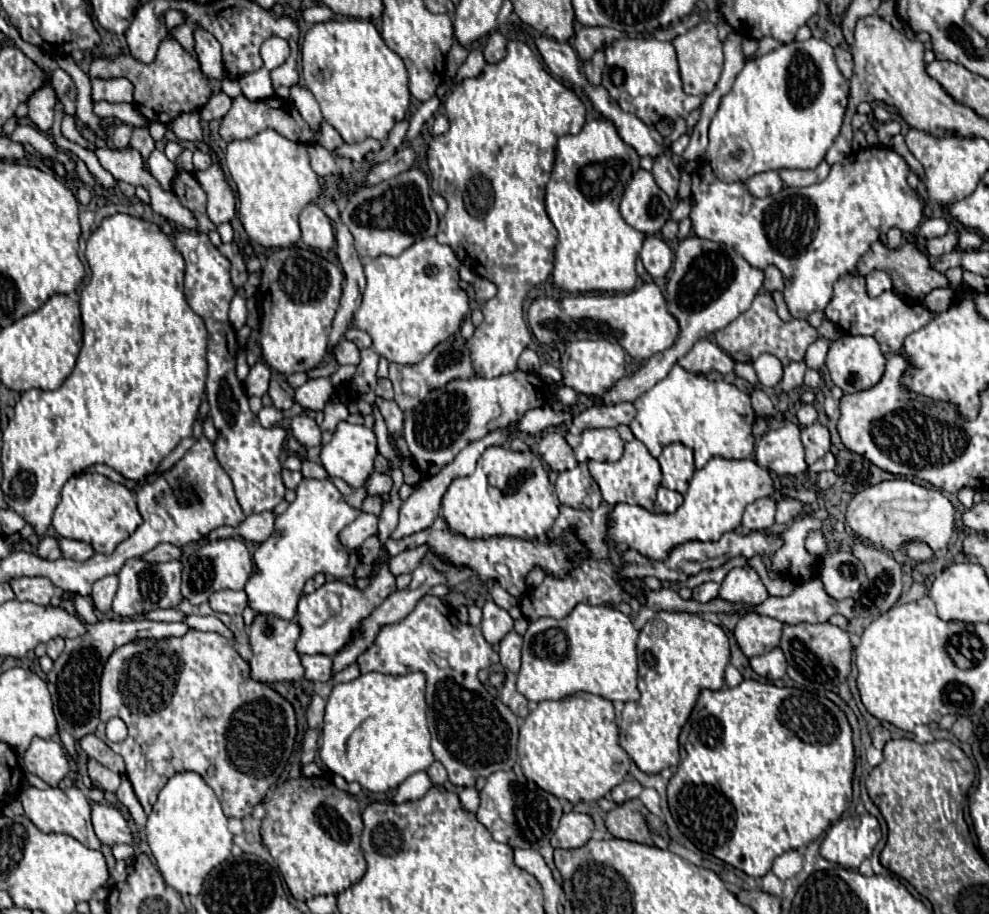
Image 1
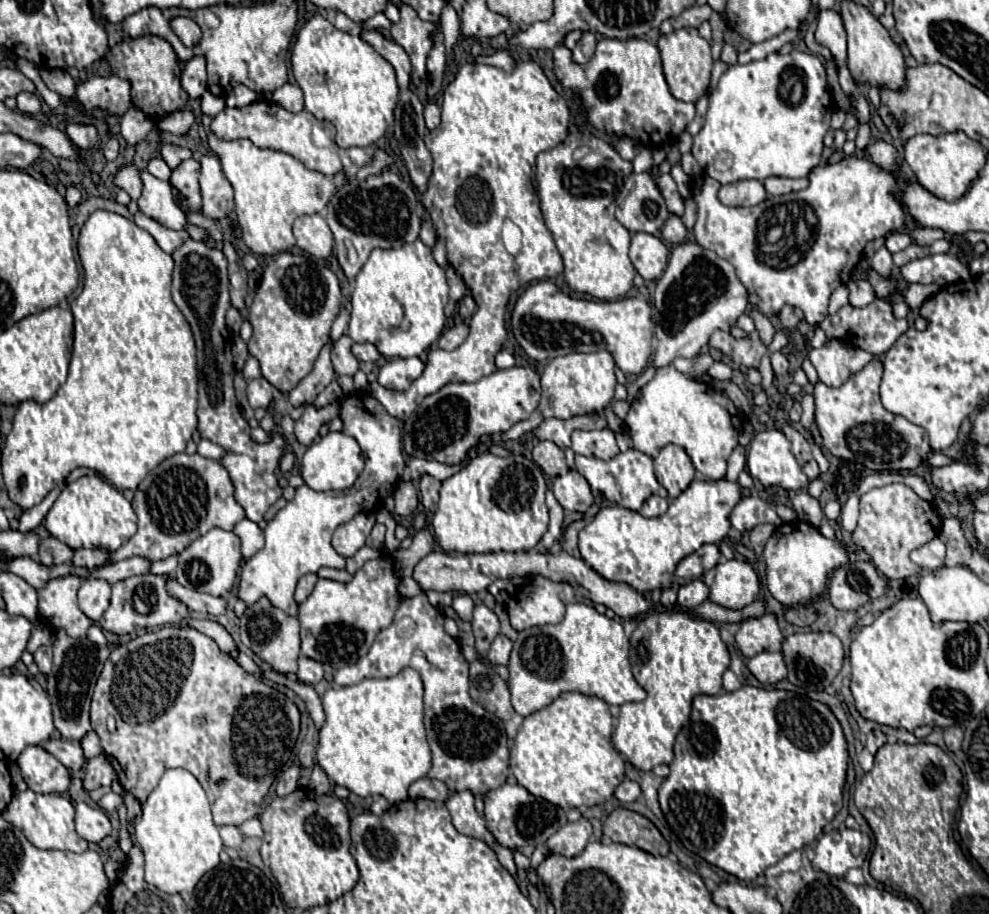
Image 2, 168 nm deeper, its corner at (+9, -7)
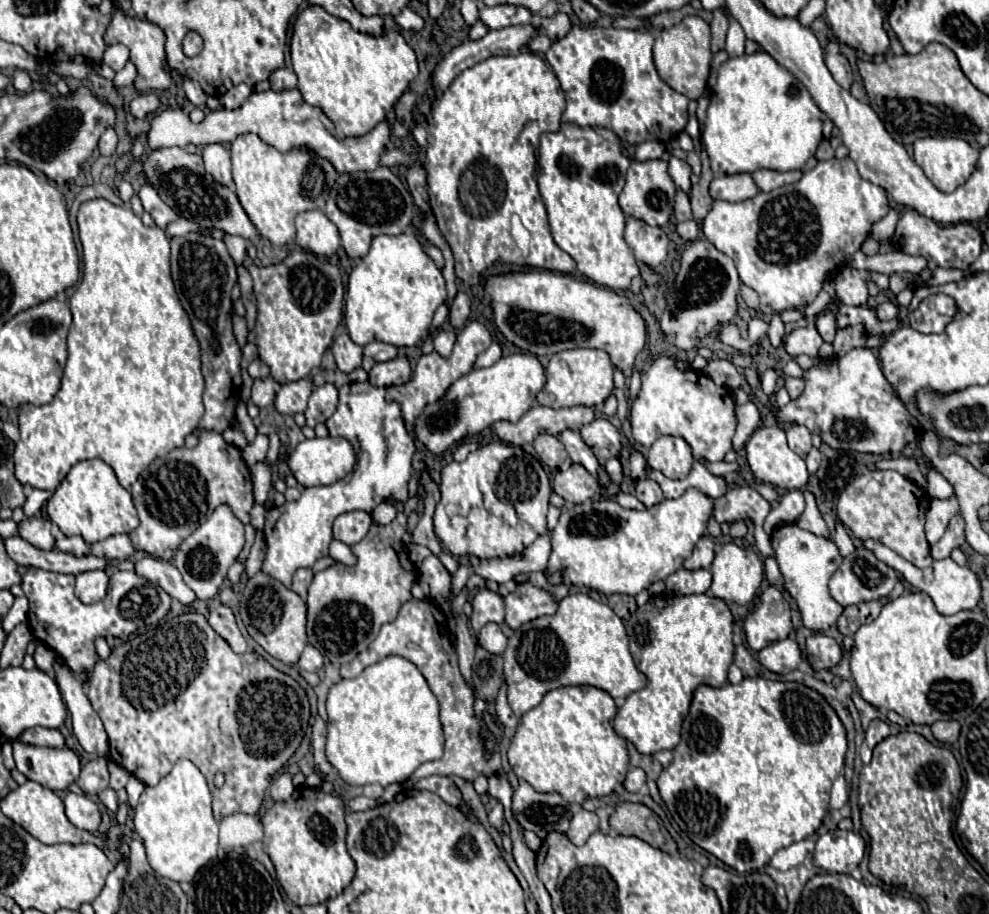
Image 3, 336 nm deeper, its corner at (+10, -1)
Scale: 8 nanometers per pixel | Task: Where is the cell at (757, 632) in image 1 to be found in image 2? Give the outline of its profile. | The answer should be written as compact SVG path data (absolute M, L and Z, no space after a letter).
M767 612L761 618L743 620L735 634L735 642L747 658L753 658L761 652L779 652L783 634L777 624L777 616Z

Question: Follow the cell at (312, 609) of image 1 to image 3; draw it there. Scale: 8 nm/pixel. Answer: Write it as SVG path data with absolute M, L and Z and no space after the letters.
M398 514L388 526L372 526L360 544L352 546L358 558L354 568L340 562L318 572L308 588L308 644L312 644L334 666L352 662L378 636L382 624L396 620L398 610L412 598L410 588L416 580L412 562L406 556L400 536L406 532L408 516Z

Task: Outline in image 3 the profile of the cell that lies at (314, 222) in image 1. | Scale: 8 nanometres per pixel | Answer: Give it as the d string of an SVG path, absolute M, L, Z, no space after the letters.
M308 210L296 216L296 244L318 256L332 256L340 246L338 228L320 210Z

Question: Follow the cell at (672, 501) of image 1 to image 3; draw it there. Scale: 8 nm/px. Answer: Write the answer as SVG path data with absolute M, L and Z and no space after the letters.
M638 480L638 482L636 482L636 492L634 492L634 496L636 496L646 508L656 506L656 504L660 504L660 502L664 500L664 494L662 494L660 486L658 486L654 480Z

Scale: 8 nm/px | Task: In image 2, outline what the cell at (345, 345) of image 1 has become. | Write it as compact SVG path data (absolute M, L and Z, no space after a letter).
M343 334L343 336L335 342L335 346L333 346L333 350L331 350L331 362L333 362L333 370L335 370L337 374L353 376L353 374L359 370L359 362L357 362L357 358L351 354L351 344L353 344L353 340L351 340L347 334Z

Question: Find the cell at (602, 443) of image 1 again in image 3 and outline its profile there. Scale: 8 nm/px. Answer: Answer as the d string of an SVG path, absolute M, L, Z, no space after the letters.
M596 418L594 422L586 424L584 428L580 428L580 436L582 440L594 450L594 454L598 456L598 460L604 464L610 456L618 456L622 450L620 444L620 432L618 428L606 420L606 418Z

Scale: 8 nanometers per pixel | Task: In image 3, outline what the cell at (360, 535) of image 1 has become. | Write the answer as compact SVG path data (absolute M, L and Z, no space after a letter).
M346 512L334 520L334 538L354 546L368 534L370 526L372 518L368 512Z

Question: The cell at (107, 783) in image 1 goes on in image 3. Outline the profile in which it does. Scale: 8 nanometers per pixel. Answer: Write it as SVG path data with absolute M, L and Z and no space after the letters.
M30 728L20 736L20 742L34 744L34 746L46 746L46 748L64 748L66 740L60 730L50 728Z

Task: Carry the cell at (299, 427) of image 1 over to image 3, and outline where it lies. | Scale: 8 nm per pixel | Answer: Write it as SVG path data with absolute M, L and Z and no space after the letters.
M324 384L320 388L314 388L308 400L308 408L304 412L306 426L314 428L316 424L326 422L336 408L336 400L338 400L338 390L334 384Z

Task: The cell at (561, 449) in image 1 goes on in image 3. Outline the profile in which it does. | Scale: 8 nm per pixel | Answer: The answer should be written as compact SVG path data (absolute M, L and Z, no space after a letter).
M540 434L534 440L534 448L536 448L536 454L540 456L540 460L544 464L548 464L550 468L560 468L568 458L564 444L556 436L550 436L550 434Z

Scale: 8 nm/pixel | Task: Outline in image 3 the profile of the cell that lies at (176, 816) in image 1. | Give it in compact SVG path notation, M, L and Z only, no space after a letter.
M178 760L170 774L166 774L156 786L146 786L142 792L138 806L134 810L134 828L138 836L142 838L146 846L146 856L154 872L158 872L164 878L170 878L174 882L192 882L196 872L212 858L216 858L218 848L218 824L212 816L210 808L212 796L206 784L204 774L190 762L190 760Z

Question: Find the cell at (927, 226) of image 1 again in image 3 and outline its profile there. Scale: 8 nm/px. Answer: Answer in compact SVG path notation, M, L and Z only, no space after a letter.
M890 210L882 220L878 220L872 230L870 230L870 238L882 242L882 240L892 240L894 230L896 230L896 222L898 222L898 212Z

